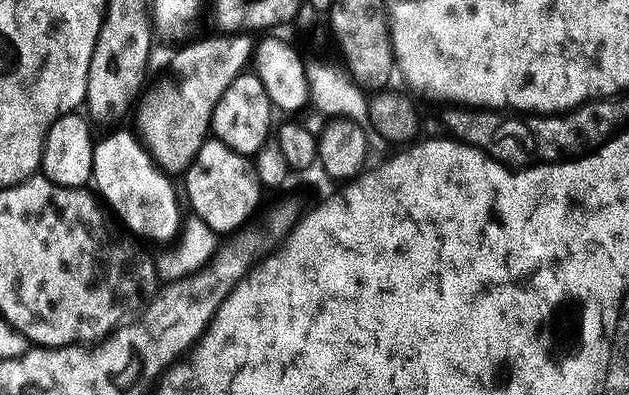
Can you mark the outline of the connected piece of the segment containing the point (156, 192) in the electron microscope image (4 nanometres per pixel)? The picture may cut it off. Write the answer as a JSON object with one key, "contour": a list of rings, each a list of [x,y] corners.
{"contour":[[[134,131],[115,132],[96,143],[91,175],[102,203],[123,219],[129,231],[136,232],[131,234],[147,240],[171,241],[180,235],[185,220],[184,213],[179,213],[180,193],[175,193],[172,177],[156,163]]]}

